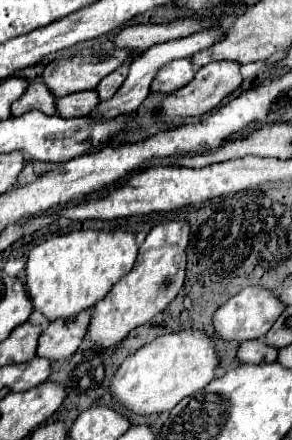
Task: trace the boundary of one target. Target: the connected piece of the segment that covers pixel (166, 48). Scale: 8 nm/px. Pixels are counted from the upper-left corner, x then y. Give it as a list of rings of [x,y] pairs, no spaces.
[[[211,29],[211,31],[201,31],[201,33],[193,33],[189,37],[183,37],[183,39],[175,39],[175,41],[165,41],[165,43],[159,43],[159,45],[153,45],[151,49],[147,49],[141,57],[135,57],[129,65],[129,75],[125,79],[125,85],[121,85],[117,89],[117,93],[107,99],[107,101],[101,101],[91,113],[89,117],[93,119],[101,119],[101,121],[107,121],[107,119],[113,119],[113,117],[119,117],[121,113],[127,115],[127,113],[133,113],[137,111],[137,107],[145,101],[145,97],[149,95],[149,83],[151,83],[151,77],[155,77],[157,69],[173,59],[181,59],[181,57],[193,57],[195,53],[199,53],[201,49],[207,49],[209,45],[213,45],[215,41],[219,41],[219,37],[223,37],[223,29]]]

